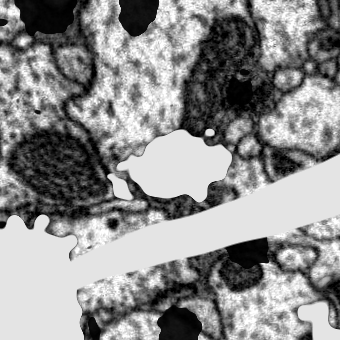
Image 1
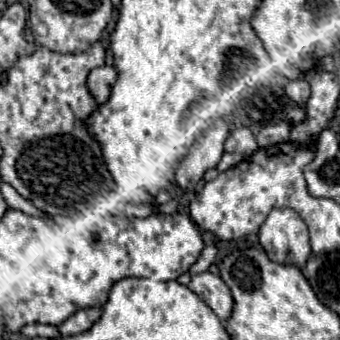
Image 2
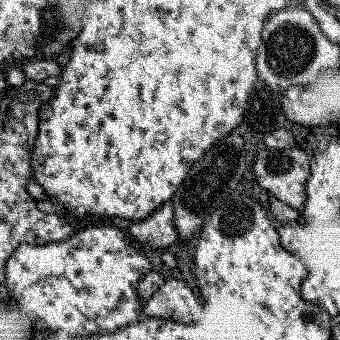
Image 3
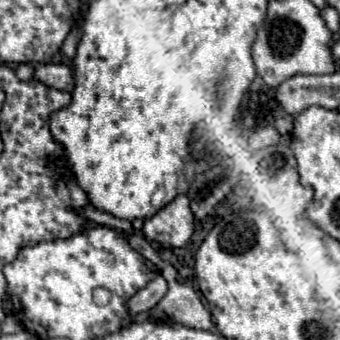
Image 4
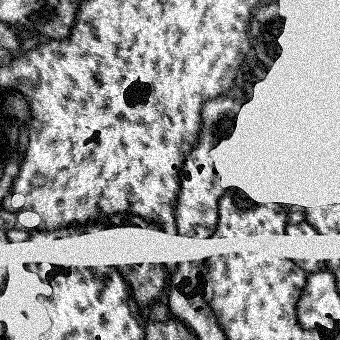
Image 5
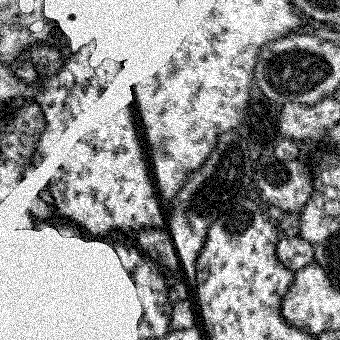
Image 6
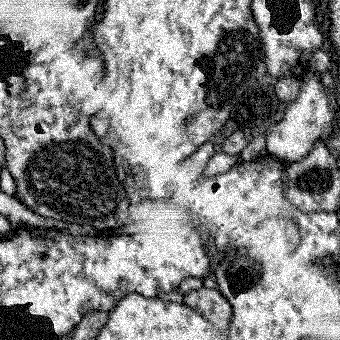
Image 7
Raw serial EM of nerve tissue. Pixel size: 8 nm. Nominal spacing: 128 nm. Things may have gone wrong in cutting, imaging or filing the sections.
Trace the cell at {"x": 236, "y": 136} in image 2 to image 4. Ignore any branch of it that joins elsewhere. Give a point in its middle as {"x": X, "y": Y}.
{"x": 268, "y": 136}

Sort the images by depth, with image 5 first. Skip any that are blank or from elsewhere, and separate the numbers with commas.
5, 6, 3, 4, 1, 7, 2

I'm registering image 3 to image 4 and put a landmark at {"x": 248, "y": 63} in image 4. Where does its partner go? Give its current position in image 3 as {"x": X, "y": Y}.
{"x": 252, "y": 68}

